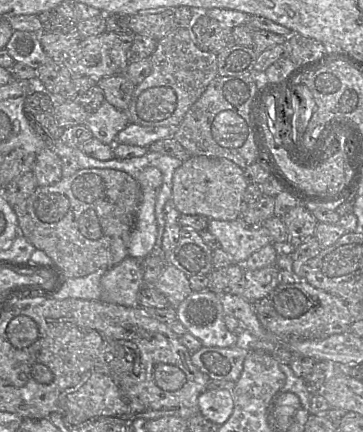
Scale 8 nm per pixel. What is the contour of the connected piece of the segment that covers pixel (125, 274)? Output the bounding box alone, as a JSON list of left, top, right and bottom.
[101,257,144,307]

